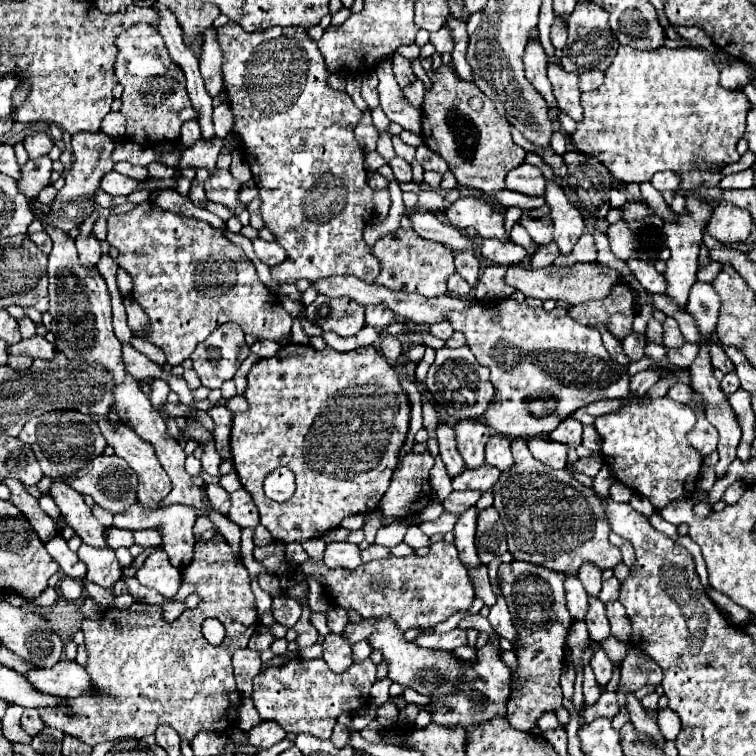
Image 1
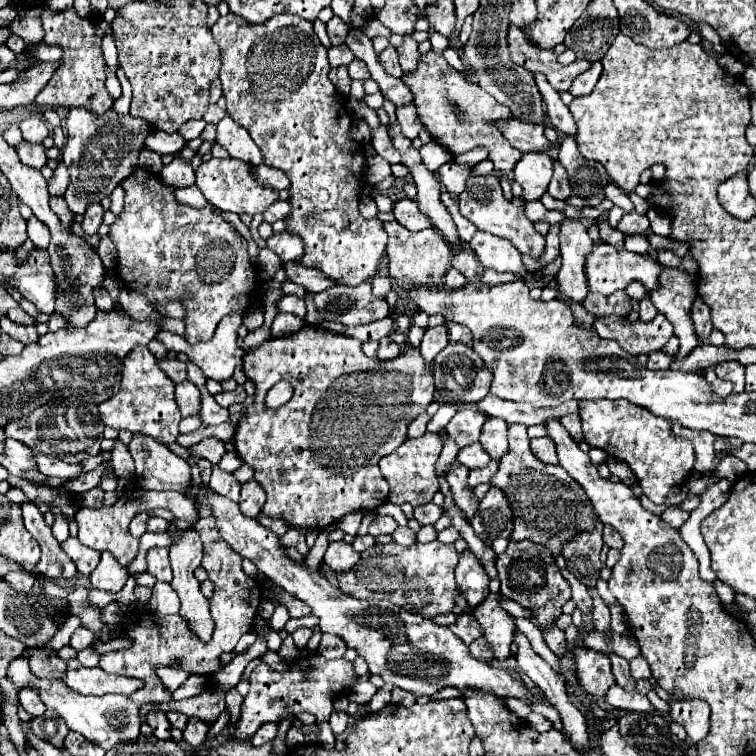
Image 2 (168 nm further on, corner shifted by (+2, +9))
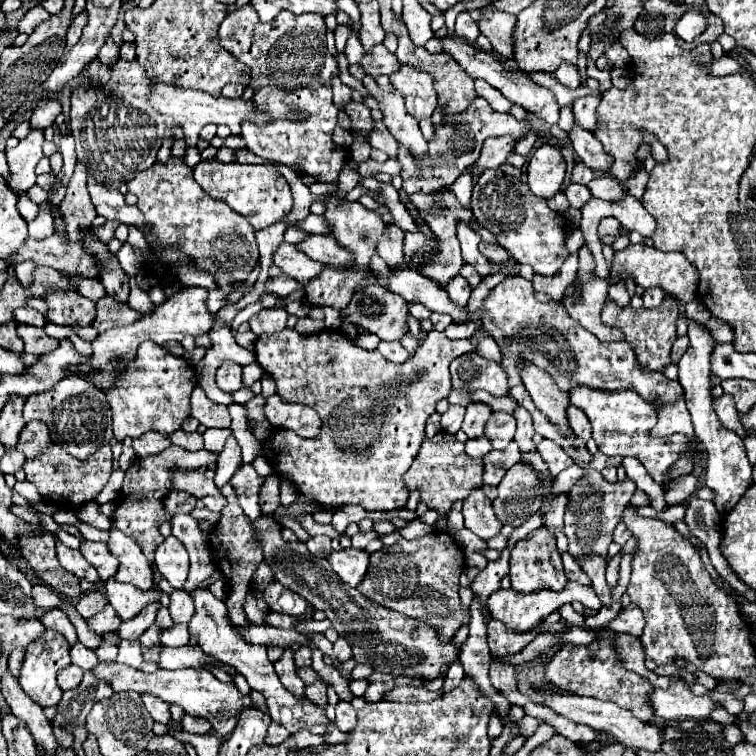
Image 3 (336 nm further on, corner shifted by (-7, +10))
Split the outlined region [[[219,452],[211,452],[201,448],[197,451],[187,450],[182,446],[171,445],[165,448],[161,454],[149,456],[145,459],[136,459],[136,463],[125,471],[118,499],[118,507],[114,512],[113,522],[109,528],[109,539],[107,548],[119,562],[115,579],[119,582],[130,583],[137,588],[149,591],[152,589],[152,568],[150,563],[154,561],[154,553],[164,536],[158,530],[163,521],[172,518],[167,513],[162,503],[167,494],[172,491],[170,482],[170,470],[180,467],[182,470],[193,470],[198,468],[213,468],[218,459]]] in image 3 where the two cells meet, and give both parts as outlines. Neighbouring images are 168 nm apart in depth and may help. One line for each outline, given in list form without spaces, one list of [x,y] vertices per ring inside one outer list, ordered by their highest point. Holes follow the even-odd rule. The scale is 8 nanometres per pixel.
[[[171,445],[165,448],[161,454],[145,459],[137,458],[136,463],[131,464],[131,467],[125,471],[121,494],[118,499],[119,505],[114,512],[113,522],[116,528],[123,532],[123,535],[129,536],[139,546],[139,549],[150,562],[154,561],[156,547],[164,540],[158,527],[163,521],[169,521],[172,518],[172,515],[165,511],[162,503],[167,494],[172,491],[170,470],[174,467],[180,467],[182,470],[213,468],[219,458],[219,452],[211,452],[205,448],[191,451],[182,446]]]
[[[112,522],[109,528],[107,548],[119,562],[115,579],[119,582],[130,583],[137,588],[149,591],[152,589],[152,568],[150,560],[139,549],[139,546],[129,537],[123,535]]]

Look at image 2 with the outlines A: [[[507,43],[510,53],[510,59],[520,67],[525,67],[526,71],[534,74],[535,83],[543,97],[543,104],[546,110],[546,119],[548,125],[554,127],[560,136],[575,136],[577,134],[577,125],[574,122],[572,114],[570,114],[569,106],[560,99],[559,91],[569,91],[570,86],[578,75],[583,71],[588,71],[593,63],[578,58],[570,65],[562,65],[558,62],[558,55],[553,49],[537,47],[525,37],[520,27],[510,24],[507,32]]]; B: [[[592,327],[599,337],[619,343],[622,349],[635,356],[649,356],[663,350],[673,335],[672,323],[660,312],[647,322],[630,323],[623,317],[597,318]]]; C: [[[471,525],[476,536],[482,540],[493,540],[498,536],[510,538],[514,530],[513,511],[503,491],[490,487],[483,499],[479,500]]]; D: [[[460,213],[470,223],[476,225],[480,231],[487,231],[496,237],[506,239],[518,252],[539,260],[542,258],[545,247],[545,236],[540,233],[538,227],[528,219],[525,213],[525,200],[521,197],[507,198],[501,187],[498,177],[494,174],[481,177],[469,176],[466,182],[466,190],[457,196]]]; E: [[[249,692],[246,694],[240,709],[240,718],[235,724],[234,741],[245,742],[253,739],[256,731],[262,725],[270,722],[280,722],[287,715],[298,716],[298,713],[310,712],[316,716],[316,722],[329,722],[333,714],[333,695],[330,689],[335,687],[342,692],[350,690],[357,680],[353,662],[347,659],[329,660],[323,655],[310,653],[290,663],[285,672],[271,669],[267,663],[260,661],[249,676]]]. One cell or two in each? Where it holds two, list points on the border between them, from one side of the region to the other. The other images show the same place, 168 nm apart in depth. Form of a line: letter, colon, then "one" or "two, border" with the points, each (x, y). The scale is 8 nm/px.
A: two, border (534, 74), (539, 72), (558, 92)
B: one
C: one
D: one
E: one

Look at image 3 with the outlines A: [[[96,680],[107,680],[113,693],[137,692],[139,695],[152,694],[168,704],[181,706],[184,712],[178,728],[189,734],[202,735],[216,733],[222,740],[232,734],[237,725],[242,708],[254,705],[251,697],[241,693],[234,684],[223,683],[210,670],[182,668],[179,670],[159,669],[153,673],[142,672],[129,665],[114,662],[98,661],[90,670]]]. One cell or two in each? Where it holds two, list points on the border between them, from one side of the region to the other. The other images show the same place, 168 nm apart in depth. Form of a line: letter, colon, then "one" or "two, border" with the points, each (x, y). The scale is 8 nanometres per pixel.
A: two, border (185, 713), (204, 717), (211, 725), (213, 731)

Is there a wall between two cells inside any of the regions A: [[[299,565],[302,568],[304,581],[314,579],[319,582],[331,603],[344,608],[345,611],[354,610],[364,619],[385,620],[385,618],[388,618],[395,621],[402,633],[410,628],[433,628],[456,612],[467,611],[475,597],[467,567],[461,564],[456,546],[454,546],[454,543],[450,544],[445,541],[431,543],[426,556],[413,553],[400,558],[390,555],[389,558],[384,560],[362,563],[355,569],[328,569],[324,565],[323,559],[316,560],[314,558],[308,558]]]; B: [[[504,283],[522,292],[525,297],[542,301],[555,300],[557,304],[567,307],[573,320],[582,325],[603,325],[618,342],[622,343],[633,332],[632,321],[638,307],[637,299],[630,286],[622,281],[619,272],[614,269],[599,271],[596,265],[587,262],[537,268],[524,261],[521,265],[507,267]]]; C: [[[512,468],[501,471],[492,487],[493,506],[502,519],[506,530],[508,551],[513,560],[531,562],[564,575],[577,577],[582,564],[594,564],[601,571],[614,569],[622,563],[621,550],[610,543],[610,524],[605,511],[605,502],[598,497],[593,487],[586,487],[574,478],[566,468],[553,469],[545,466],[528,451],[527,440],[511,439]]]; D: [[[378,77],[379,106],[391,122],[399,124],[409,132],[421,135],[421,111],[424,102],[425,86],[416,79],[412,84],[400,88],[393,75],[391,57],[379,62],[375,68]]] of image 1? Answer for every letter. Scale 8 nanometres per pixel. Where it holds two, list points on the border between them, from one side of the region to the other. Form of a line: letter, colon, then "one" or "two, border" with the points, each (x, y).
A: one
B: two, border (621, 280), (617, 281), (601, 299), (575, 303), (567, 307)
C: one
D: two, border (401, 88), (403, 97), (411, 105), (420, 109)

